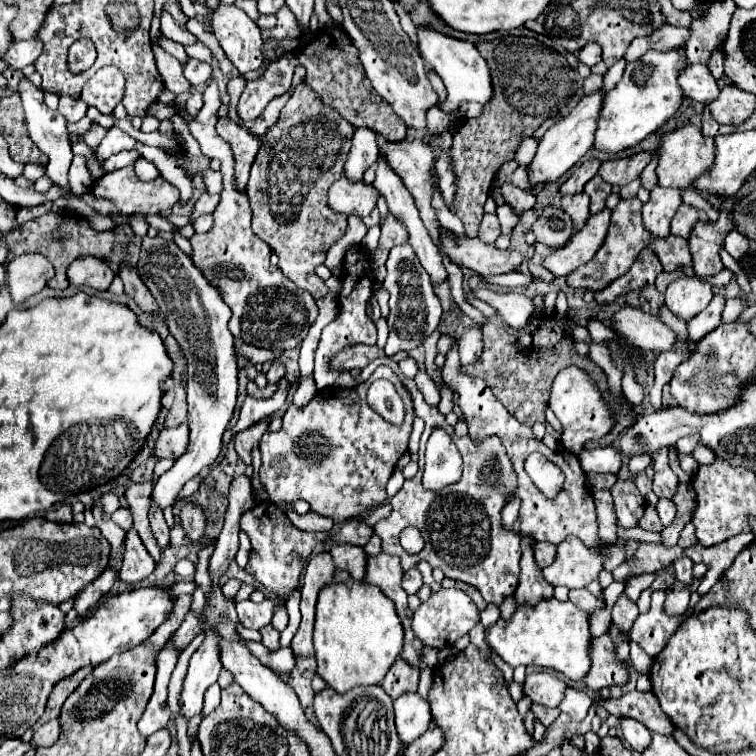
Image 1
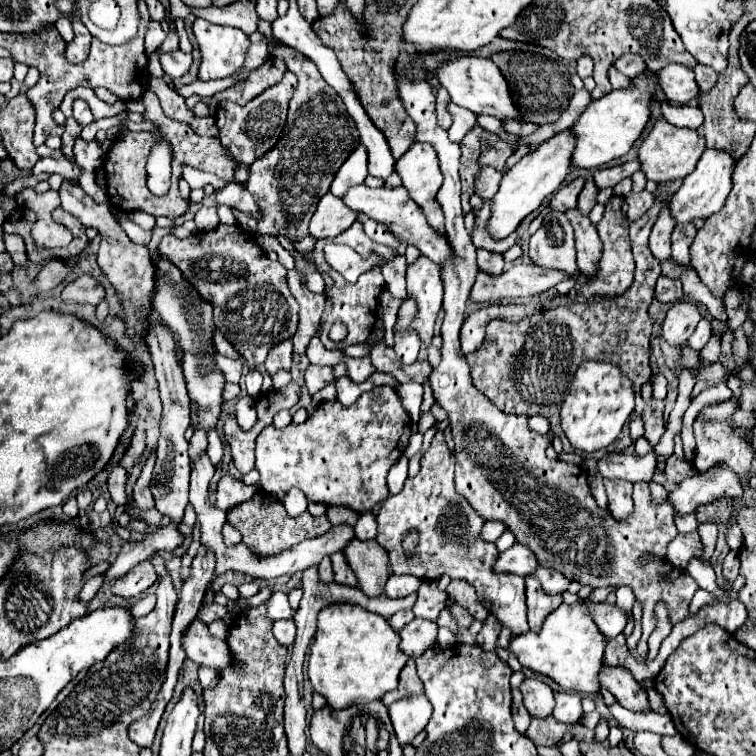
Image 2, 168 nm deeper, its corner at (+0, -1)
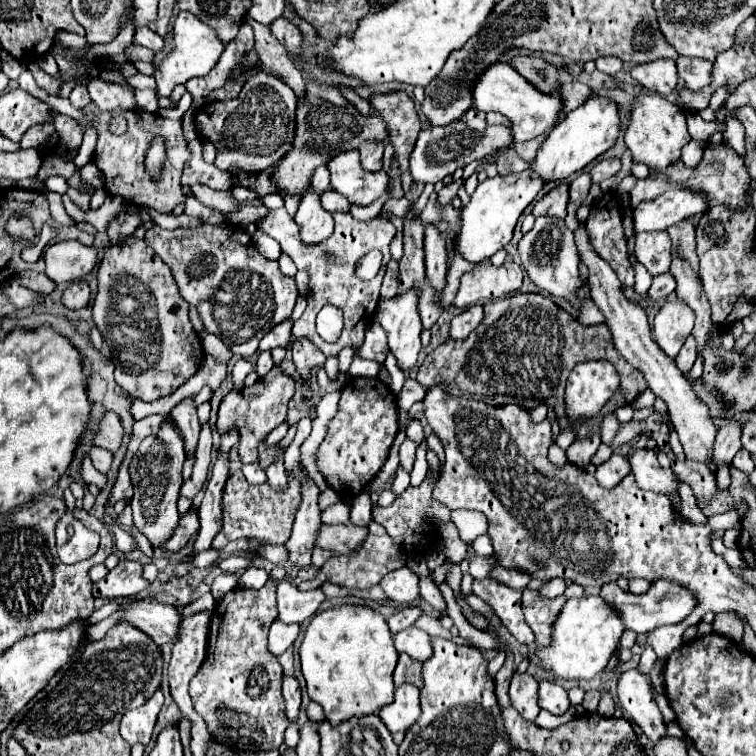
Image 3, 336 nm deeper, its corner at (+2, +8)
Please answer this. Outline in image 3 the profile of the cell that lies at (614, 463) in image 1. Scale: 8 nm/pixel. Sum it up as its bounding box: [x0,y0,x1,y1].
[630,449,680,499]

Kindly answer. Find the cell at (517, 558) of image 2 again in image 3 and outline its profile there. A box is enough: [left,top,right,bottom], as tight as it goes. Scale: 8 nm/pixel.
[470,555,496,579]

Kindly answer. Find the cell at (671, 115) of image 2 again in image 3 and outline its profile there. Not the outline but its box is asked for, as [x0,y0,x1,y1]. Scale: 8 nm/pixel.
[686,113,726,143]

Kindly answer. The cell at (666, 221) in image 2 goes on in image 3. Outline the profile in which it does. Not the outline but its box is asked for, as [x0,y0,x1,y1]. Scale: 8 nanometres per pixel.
[634,233,670,277]

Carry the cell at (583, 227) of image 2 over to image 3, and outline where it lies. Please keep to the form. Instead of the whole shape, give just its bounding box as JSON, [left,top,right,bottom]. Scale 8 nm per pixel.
[574,229,716,473]

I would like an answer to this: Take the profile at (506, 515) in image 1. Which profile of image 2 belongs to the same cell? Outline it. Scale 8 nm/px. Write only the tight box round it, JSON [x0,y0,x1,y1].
[482,520,506,542]

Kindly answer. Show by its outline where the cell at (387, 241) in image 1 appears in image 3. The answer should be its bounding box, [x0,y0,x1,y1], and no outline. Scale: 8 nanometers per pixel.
[326,149,390,205]

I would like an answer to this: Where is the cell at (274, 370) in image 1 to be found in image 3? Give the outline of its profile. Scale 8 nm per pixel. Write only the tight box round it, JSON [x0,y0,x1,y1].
[258,319,292,351]

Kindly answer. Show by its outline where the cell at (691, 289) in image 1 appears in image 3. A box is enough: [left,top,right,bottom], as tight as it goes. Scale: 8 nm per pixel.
[652,299,694,359]

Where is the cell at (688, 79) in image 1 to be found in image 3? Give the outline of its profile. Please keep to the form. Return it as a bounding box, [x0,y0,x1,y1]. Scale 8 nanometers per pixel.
[630,59,678,97]

